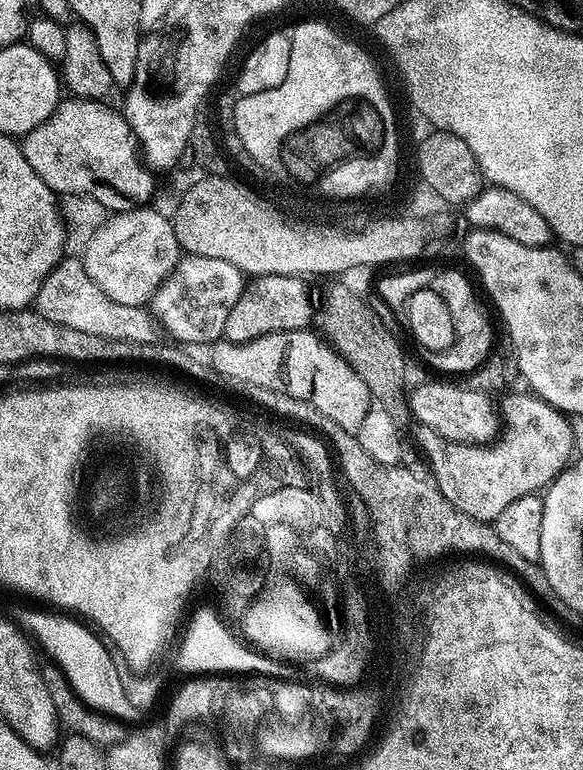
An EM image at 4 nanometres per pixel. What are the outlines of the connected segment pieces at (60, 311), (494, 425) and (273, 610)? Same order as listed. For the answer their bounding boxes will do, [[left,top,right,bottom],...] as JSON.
[[34,258,161,342],[406,382,500,444],[241,584,332,664]]

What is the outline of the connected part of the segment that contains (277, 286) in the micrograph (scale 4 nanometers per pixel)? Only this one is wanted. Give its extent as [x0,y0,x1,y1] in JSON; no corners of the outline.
[223,276,314,344]

